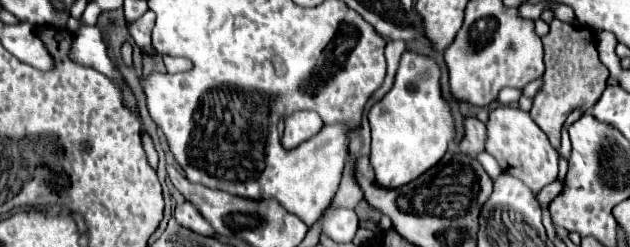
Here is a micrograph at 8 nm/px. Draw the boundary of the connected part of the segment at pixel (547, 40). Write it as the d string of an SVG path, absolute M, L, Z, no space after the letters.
M554 19L550 23L550 33L542 37L544 45L544 63L546 63L546 73L542 77L542 87L532 99L532 109L530 117L534 123L546 133L548 141L552 147L560 145L560 131L562 123L572 111L590 111L594 103L600 99L602 91L606 89L606 79L608 79L608 69L600 63L598 51L596 51L596 37L592 29L586 27L574 27L570 23Z

